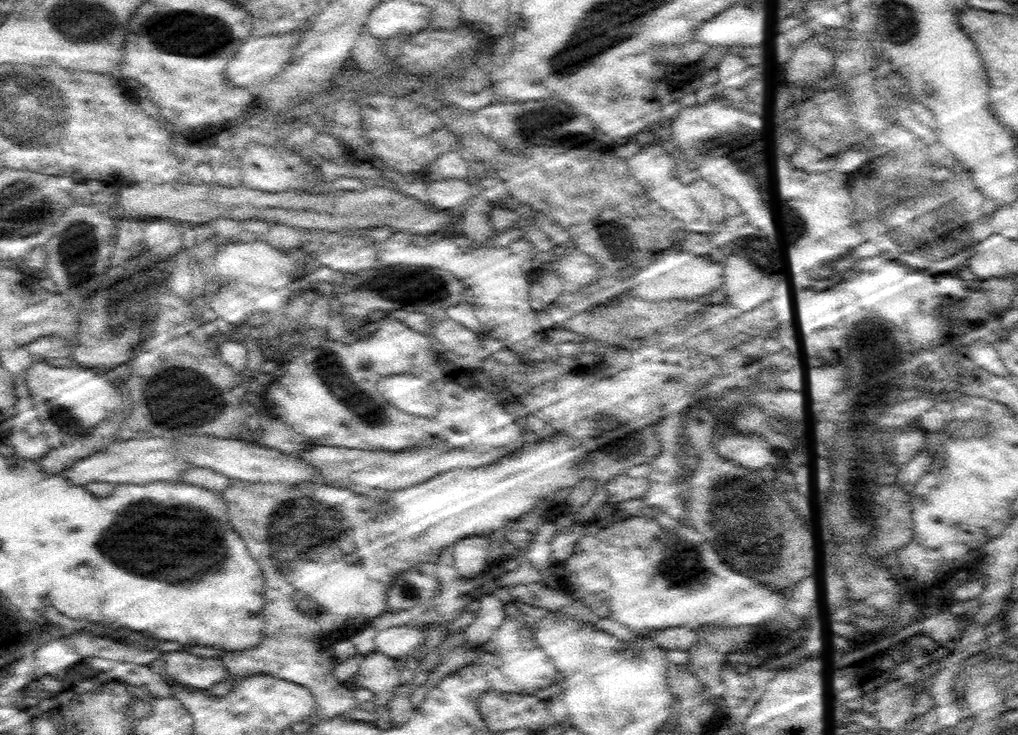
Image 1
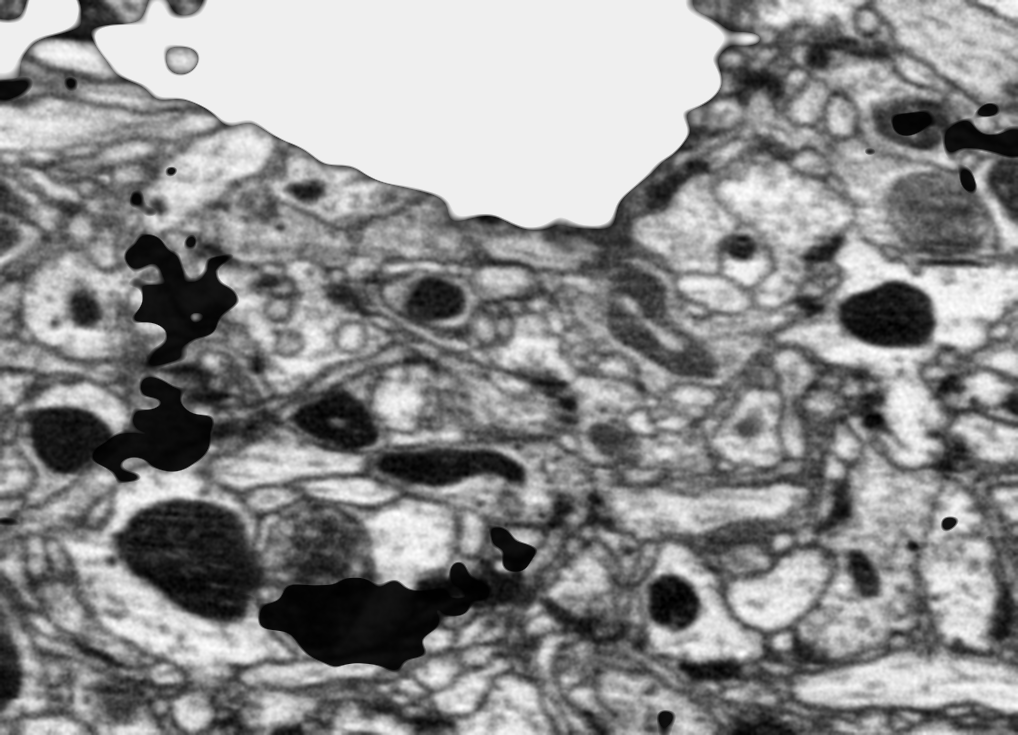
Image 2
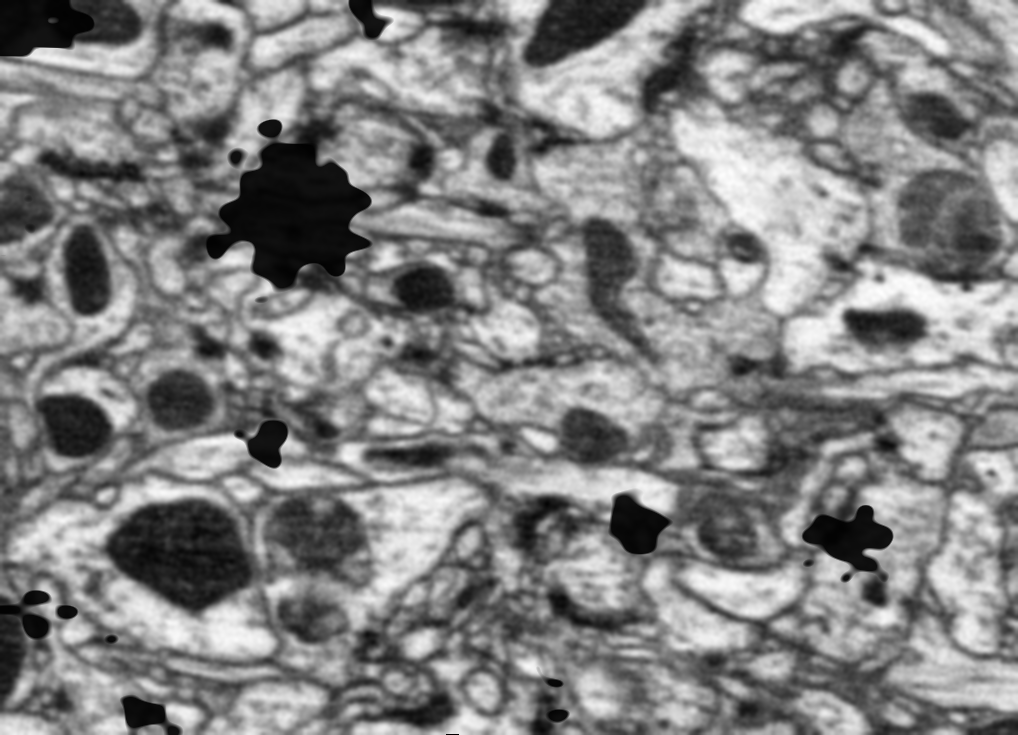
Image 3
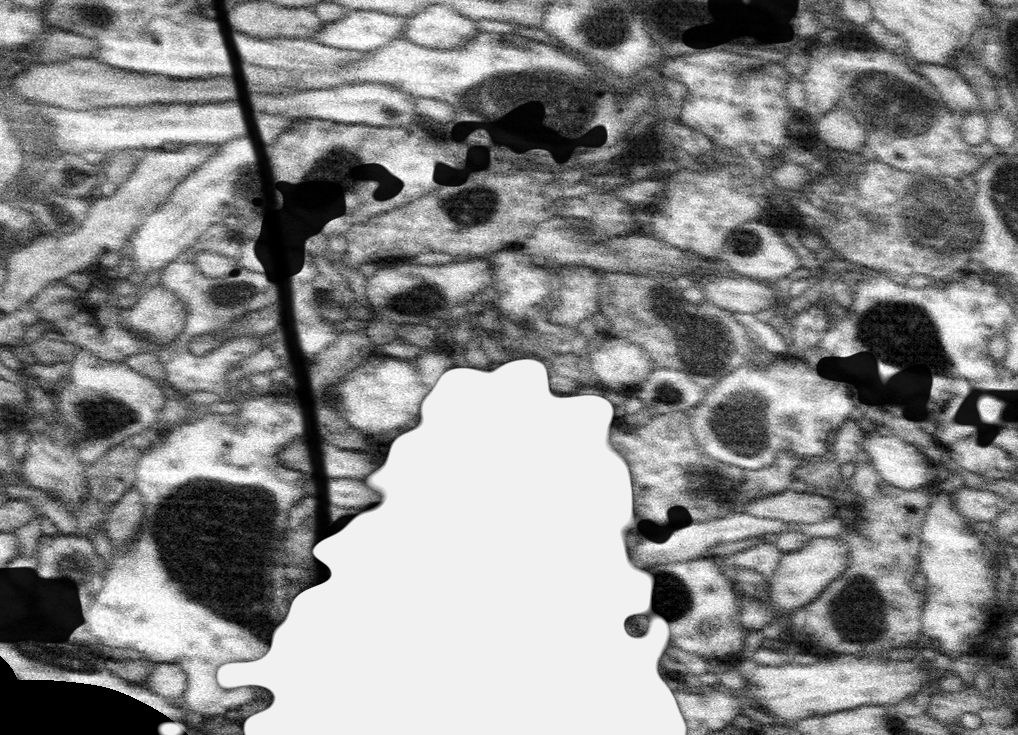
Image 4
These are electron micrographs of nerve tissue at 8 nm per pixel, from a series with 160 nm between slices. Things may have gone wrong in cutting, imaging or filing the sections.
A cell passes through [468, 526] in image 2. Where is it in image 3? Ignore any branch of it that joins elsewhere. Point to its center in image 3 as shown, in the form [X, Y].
[472, 538]

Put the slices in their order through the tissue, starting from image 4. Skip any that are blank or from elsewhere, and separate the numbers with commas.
4, 2, 3, 1

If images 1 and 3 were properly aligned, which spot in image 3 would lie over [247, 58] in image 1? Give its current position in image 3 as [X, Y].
[239, 59]

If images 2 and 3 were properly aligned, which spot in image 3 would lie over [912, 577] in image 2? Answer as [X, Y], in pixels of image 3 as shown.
[923, 587]

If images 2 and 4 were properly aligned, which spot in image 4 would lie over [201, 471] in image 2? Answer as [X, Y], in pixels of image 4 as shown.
[224, 456]

